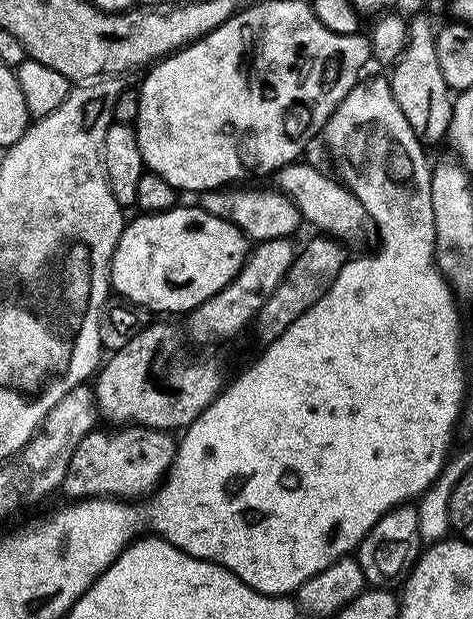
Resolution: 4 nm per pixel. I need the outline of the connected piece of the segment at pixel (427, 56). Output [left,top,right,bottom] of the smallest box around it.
[389,18,455,147]

